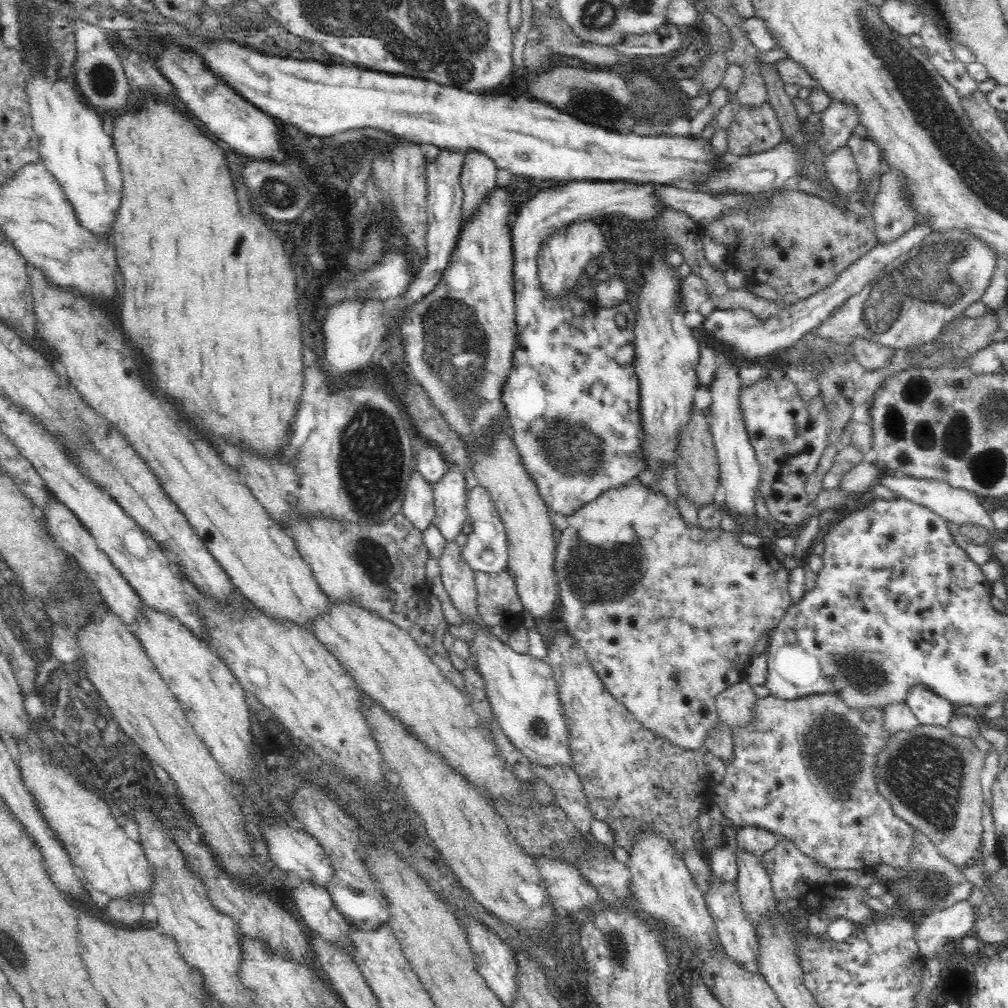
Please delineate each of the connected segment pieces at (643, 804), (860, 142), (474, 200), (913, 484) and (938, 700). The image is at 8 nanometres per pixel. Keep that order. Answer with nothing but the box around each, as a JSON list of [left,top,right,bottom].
[[546,626,714,854],[846,132,881,180],[461,148,498,218],[881,474,996,538],[906,683,954,726]]

